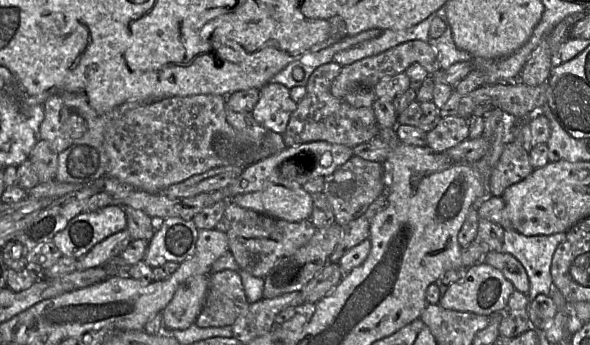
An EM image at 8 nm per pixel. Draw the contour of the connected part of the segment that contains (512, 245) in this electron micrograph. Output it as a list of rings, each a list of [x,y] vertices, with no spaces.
[[[515,230],[504,231],[501,252],[513,255],[523,265],[529,278],[529,301],[538,294],[549,295],[553,283],[552,258],[557,246],[565,238],[566,232],[525,236]]]

